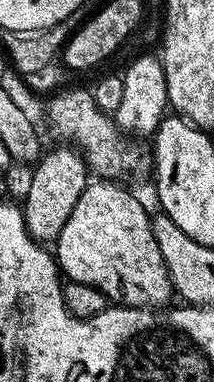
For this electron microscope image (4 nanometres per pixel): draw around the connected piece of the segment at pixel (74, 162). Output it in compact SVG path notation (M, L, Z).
M69 145L57 146L61 147L54 151L46 150L36 162L31 177L31 190L23 200L29 235L42 245L56 244L59 233L63 233L63 225L67 225L67 217L71 217L71 209L75 209L79 197L83 197L83 189L91 182L91 172L80 151Z

